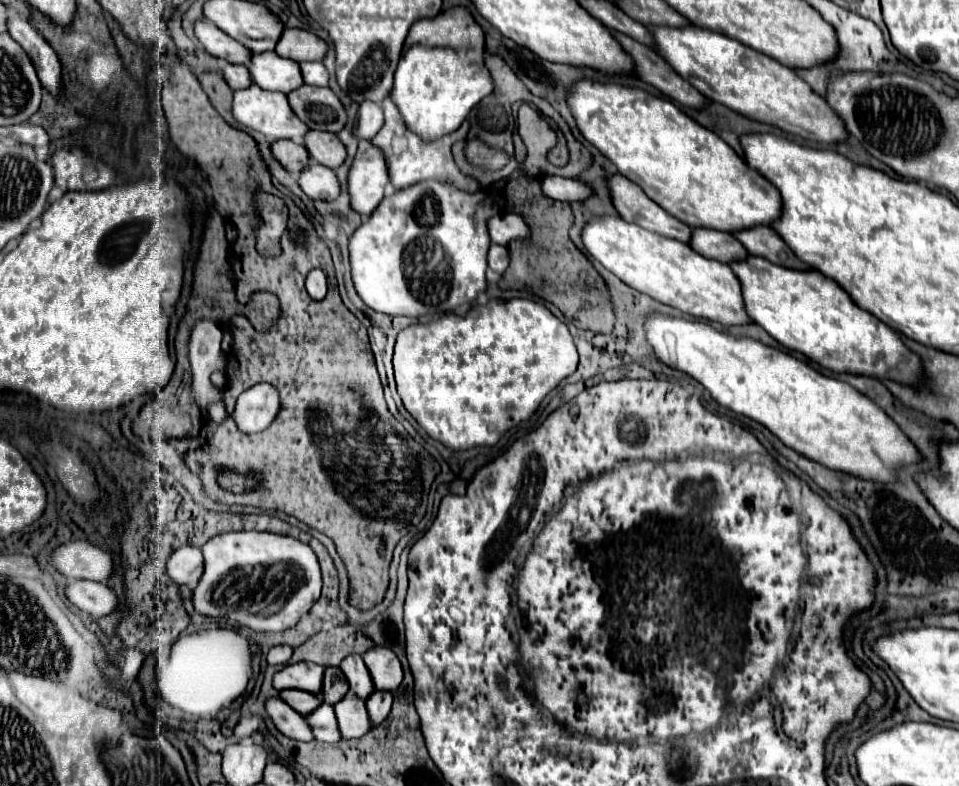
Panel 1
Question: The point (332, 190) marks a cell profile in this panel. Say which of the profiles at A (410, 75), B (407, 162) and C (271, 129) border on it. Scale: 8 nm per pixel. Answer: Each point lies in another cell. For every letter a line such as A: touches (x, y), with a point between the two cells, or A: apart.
A: apart
B: apart
C: apart

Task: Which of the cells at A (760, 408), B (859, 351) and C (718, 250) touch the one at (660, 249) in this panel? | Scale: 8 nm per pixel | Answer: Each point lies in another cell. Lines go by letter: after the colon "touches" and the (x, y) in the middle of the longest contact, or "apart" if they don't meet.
A: touches (697, 318)
B: touches (741, 293)
C: touches (706, 256)

